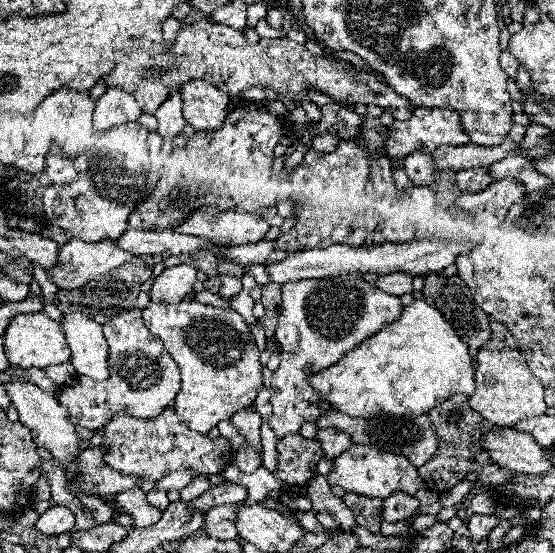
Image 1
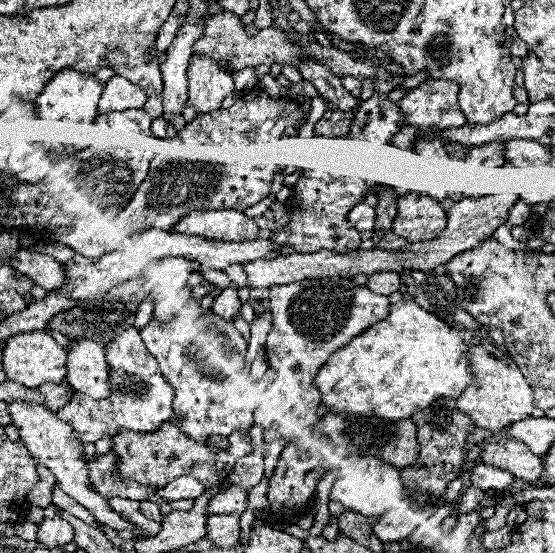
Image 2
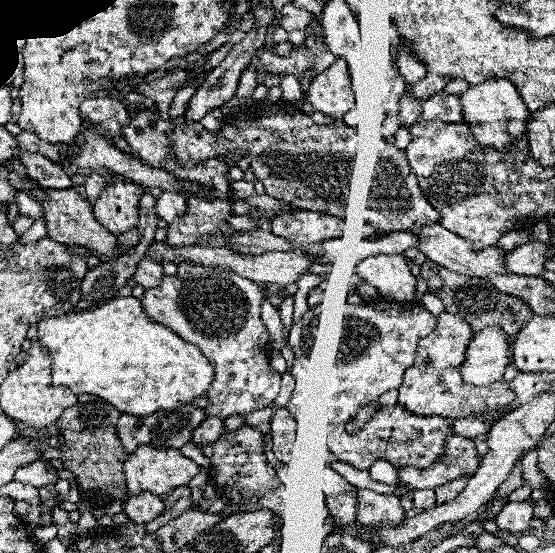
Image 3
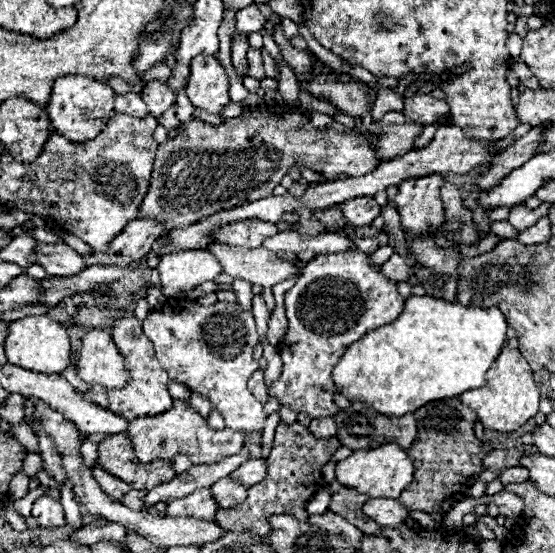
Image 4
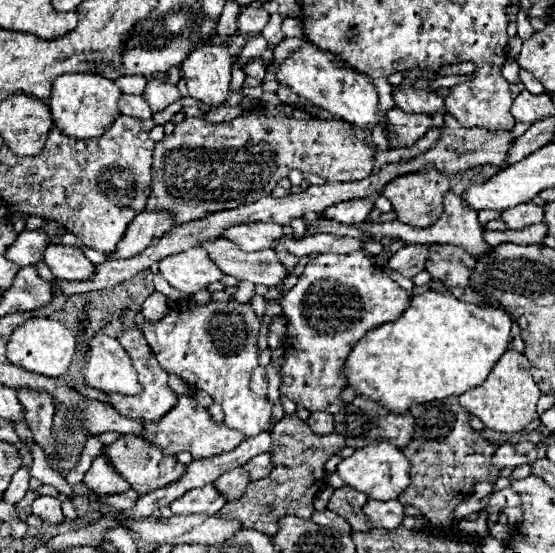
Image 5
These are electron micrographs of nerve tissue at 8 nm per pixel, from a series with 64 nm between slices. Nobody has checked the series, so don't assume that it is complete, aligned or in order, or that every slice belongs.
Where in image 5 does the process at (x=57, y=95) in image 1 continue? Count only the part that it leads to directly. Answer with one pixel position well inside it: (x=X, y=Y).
(x=83, y=106)

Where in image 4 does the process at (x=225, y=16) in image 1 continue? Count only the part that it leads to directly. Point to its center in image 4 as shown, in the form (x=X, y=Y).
(x=250, y=20)

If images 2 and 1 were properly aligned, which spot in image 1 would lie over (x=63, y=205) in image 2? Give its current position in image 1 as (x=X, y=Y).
(x=65, y=192)

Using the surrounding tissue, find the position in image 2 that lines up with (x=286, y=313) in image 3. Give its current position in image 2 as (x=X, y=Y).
(x=252, y=319)

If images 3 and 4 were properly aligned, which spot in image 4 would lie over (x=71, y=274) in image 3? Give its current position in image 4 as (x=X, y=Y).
(x=471, y=275)

